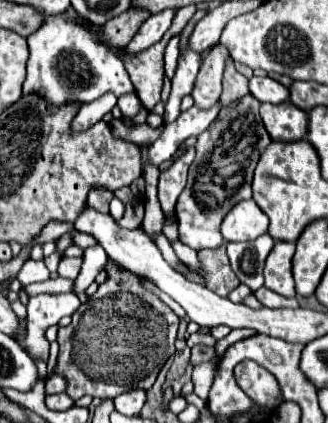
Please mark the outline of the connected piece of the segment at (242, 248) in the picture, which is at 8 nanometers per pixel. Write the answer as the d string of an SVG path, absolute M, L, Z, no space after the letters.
M270 234L258 236L256 240L250 240L250 242L228 244L230 266L242 284L248 284L252 290L258 290L264 284L264 278L262 278L264 260L270 254L272 246L274 246L274 240Z

